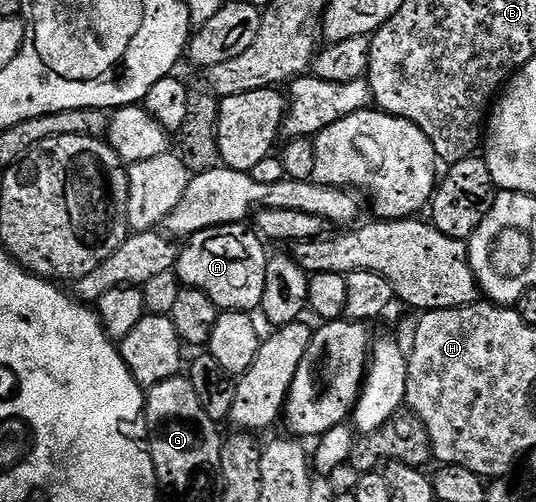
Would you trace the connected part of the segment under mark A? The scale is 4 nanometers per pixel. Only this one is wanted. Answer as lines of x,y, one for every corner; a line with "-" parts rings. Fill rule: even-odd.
244,223
218,225
199,231
181,246
175,273
184,287
206,293
221,312
252,313
259,308
266,289
266,265
270,258
267,249
265,240
251,226

